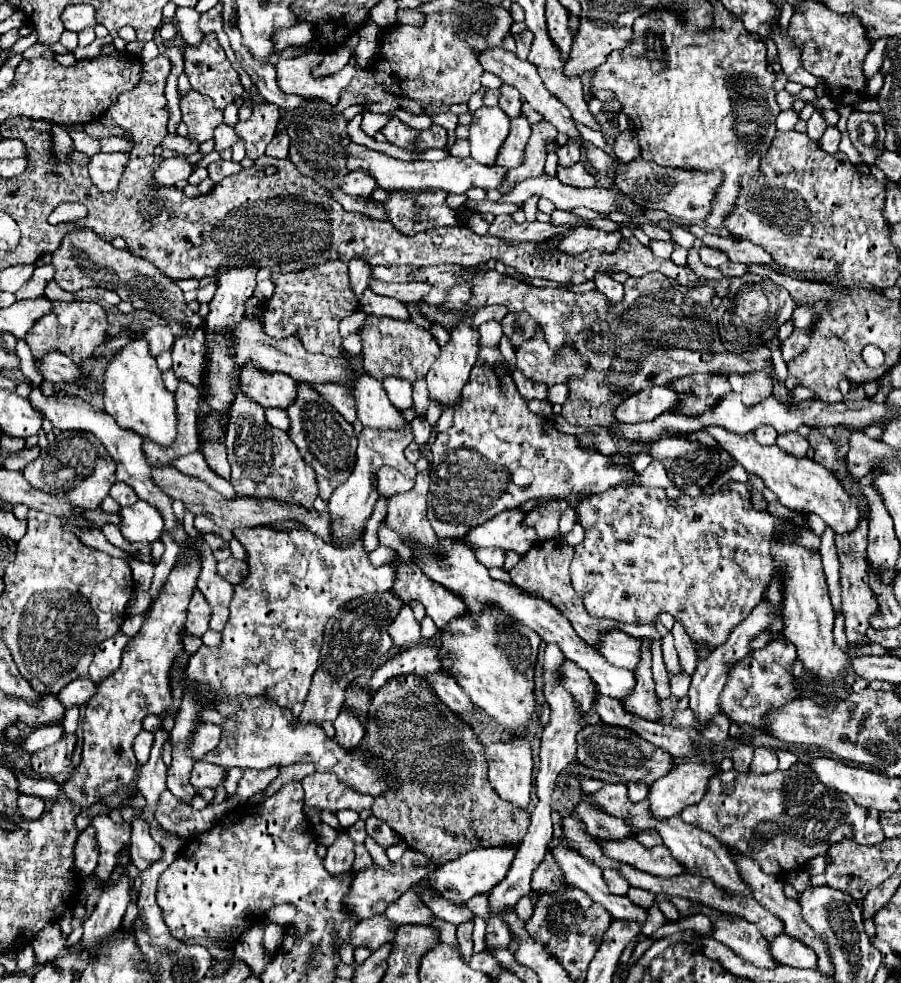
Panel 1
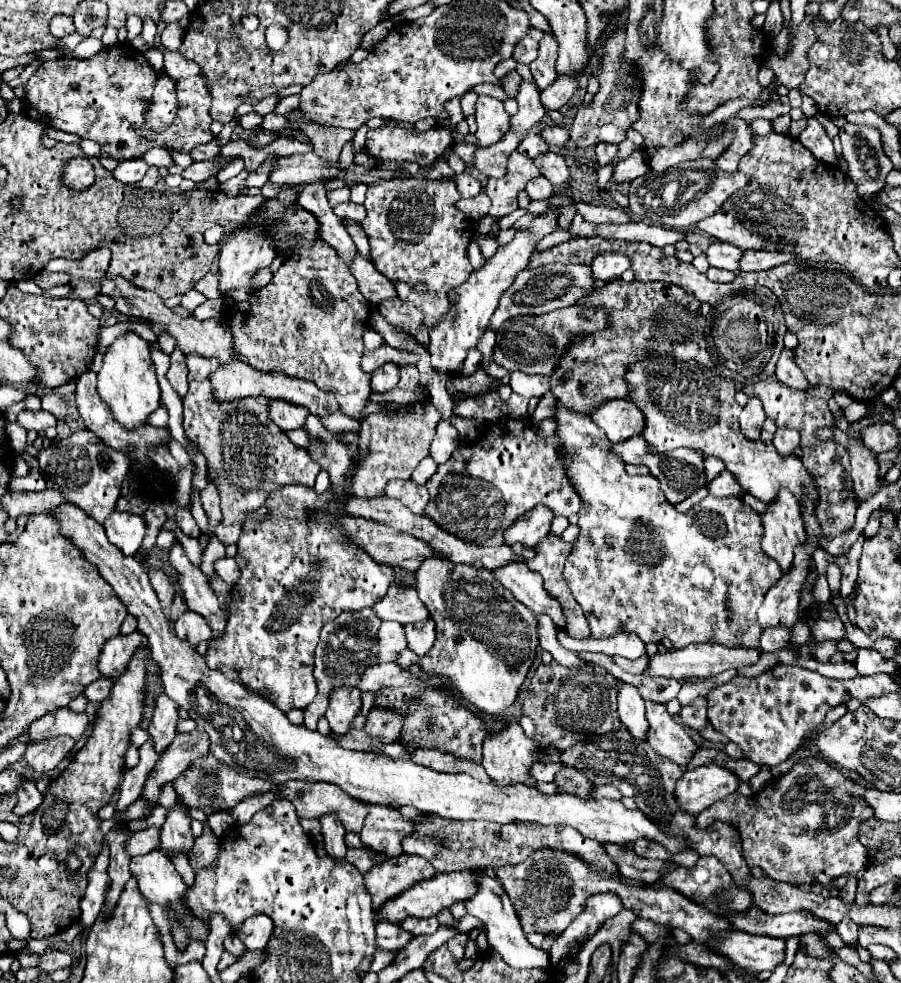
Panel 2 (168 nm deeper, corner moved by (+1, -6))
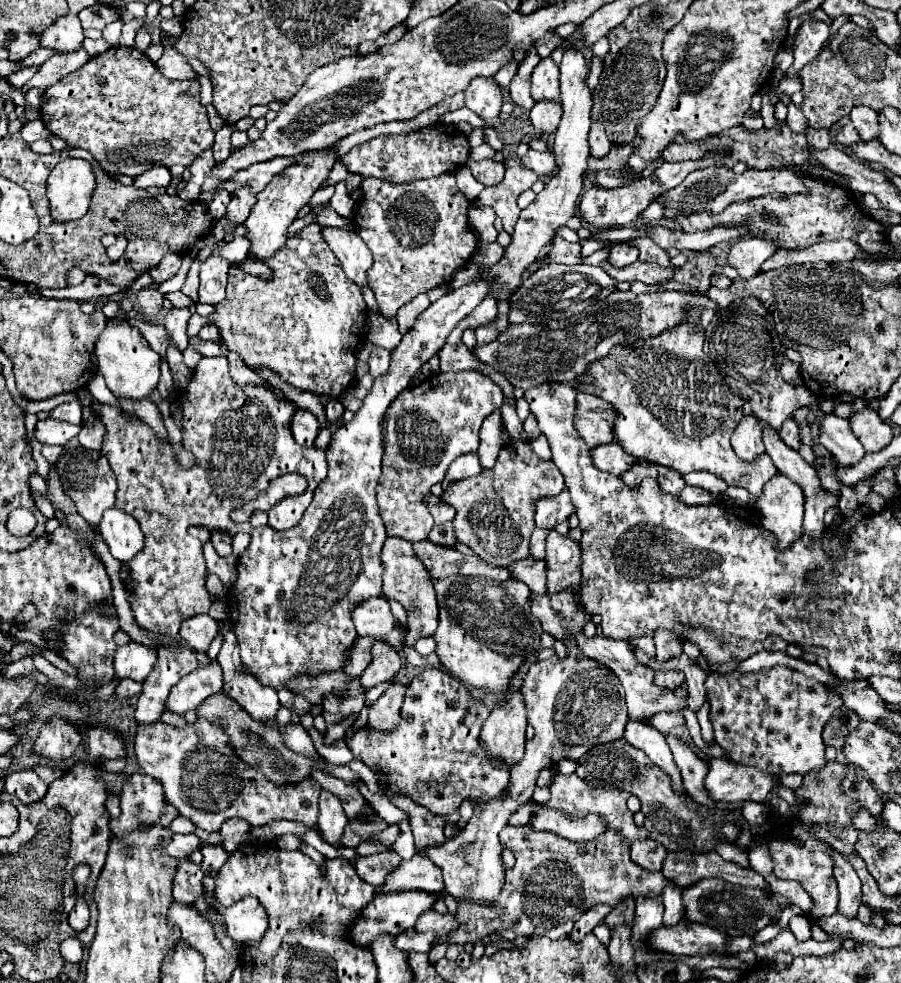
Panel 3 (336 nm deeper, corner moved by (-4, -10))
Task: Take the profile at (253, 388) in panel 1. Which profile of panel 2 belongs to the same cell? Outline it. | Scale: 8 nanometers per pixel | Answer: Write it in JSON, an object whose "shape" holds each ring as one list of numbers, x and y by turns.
{"shape":[[270,400,270,416,274,424,278,424,282,430,302,428,308,414,310,412,306,408,300,408,296,404,288,404,284,400]]}

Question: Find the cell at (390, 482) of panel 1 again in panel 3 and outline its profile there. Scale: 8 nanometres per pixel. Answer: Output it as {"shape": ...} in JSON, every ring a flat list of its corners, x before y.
{"shape":[[433,494,427,496,425,504,429,504,429,512,433,514,433,518,435,518,437,524,445,524,445,522,449,522,449,520,455,518,455,508,451,504,443,502,441,498,433,496]]}

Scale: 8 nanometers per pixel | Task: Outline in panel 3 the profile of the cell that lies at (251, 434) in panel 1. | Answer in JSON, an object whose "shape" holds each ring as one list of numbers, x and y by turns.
{"shape":[[225,356,201,358,185,392,177,394,177,402,183,422,181,444,195,456,191,470,179,466,173,446,163,442,149,424,123,414,117,406,93,404,95,416,105,426,101,454,109,460,119,484,115,508,133,514,145,534,141,554,127,566,127,592,133,594,127,600,133,618,143,630,173,640,173,644,157,646,159,660,143,682,145,690,137,702,137,724,157,722,173,684,199,666,195,650,179,636,179,626,185,618,205,614,211,606,211,596,205,586,208,571,202,543,188,533,189,526,237,532,239,526,229,520,229,508,253,500,273,476,297,472,307,478,311,492,327,476,325,454,305,452,293,440,291,420,297,406,287,400,277,400,265,388,241,388,235,384,229,376]]}

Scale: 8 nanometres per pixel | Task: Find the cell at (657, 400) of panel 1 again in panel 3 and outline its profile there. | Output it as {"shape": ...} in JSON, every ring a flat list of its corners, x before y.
{"shape":[[579,392,575,402,575,430,587,446,595,448,597,444,613,442,613,428,609,428,609,408,605,408,605,400]]}

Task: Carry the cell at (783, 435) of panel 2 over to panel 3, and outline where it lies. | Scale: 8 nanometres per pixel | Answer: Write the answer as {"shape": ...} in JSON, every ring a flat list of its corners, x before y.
{"shape":[[793,418,785,420,785,424,779,430,779,436,781,436,781,440,787,446,791,446,793,450,799,450,799,446,801,446,801,440,799,440,799,424]]}

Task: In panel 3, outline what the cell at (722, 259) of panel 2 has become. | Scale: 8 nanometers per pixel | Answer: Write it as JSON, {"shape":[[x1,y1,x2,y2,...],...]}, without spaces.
{"shape":[[757,236,741,238,729,252,729,266,733,266,741,278,753,278,761,272,761,264,777,250,779,246,773,240]]}

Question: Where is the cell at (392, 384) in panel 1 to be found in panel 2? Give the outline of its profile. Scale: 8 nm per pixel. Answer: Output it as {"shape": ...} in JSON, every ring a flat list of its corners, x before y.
{"shape":[[384,364,382,368,372,372,372,390,374,392,388,392,398,386,400,380,400,370,396,364]]}

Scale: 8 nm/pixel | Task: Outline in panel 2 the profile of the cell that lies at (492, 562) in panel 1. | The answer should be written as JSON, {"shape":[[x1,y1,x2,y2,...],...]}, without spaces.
{"shape":[[508,562,502,568,492,570,492,574,494,574,494,580,500,582,506,590,510,590,516,600,520,600,532,612,548,614,556,626,564,628,564,616,560,612,560,606,556,604,556,600,548,598,540,576,536,576,536,572,528,570,526,564]]}

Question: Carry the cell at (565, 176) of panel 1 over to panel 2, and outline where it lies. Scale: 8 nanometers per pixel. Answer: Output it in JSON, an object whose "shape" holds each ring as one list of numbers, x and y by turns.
{"shape":[[548,152,548,154,544,154,544,156,534,158,534,164,540,168,542,176,548,178,556,188,566,188,566,186,570,186,572,176,570,176,570,170,568,170,566,160,564,160,562,154]]}

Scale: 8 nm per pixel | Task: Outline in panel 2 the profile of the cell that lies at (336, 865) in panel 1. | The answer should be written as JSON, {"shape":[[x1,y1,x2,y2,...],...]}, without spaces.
{"shape":[[322,816,320,822,322,822,322,836,324,836,328,856,344,858,346,856,346,842,344,842,346,830,342,828,340,820,336,820,336,816]]}

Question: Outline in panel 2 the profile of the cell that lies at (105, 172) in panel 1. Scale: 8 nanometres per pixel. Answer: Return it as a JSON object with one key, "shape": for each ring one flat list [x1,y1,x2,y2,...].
{"shape":[[134,158,134,160,122,160,114,170,112,170,112,176,118,180,118,182,124,182,124,184,132,184,132,182,138,182,144,178,148,170,148,164,140,158]]}

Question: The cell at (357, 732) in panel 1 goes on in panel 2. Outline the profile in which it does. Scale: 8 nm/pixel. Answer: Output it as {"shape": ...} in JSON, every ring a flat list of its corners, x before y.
{"shape":[[336,688,326,712,334,736,344,736,350,732,352,720,362,708,362,690,358,688]]}

